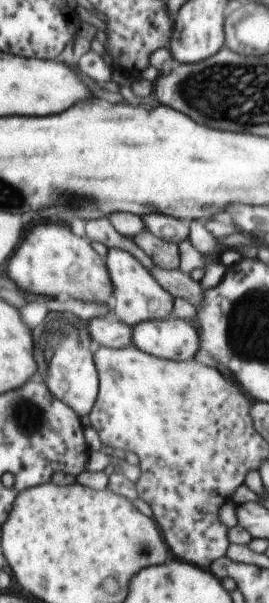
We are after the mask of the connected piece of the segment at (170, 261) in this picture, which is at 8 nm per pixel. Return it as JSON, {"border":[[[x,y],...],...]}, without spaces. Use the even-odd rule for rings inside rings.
{"border":[[[139,231],[135,237],[130,237],[133,243],[136,243],[151,259],[152,263],[159,269],[177,270],[179,265],[178,246],[174,243],[161,241],[159,237],[153,237],[147,231]]]}

